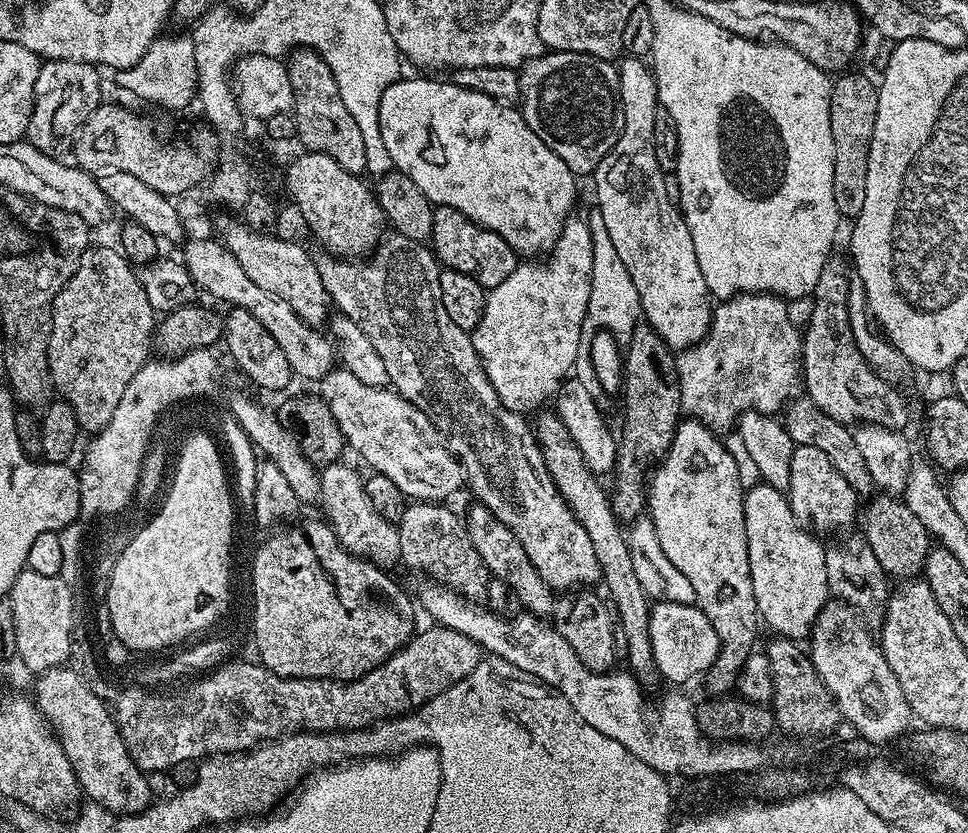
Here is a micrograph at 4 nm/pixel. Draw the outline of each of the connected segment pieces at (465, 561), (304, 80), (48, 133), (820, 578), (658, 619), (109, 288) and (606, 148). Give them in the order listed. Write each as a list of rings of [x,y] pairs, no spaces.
[[[415,501],[409,503],[400,519],[399,552],[401,565],[424,572],[435,583],[456,590],[460,596],[477,602],[488,597],[491,572],[474,549],[470,541],[468,528],[463,519],[448,508],[449,505],[435,501]]]
[[[313,48],[295,49],[287,57],[286,63],[290,74],[290,90],[294,90],[292,106],[296,118],[298,140],[304,143],[303,147],[307,151],[321,152],[334,158],[334,162],[338,162],[338,166],[342,166],[342,170],[357,174],[363,173],[366,169],[366,142],[362,142],[362,134],[358,130],[358,125],[350,115],[350,110],[346,110],[346,102],[342,102],[342,94],[338,94],[338,82],[334,82],[334,74],[328,63]]]
[[[44,60],[41,63],[38,82],[34,82],[34,102],[27,143],[33,144],[48,156],[56,156],[59,148],[75,137],[84,125],[84,119],[102,103],[100,76],[96,72],[99,72],[97,65],[82,62]]]
[[[766,483],[753,484],[745,491],[744,494],[744,517],[746,518],[746,550],[748,551],[748,557],[750,558],[750,582],[754,582],[754,602],[756,608],[760,611],[760,620],[763,623],[768,623],[773,628],[775,635],[784,637],[785,639],[800,640],[802,636],[807,637],[812,630],[812,624],[818,618],[818,614],[824,608],[824,605],[828,603],[830,599],[830,593],[828,591],[828,583],[826,582],[826,554],[824,553],[825,545],[819,544],[815,540],[817,537],[813,535],[811,531],[793,514],[791,506],[788,505],[788,497],[783,491],[774,486],[770,486]]]
[[[653,603],[649,609],[648,630],[656,671],[676,686],[707,673],[722,651],[717,631],[696,604]]]
[[[89,246],[78,262],[78,270],[74,270],[52,304],[52,329],[48,343],[50,378],[55,395],[74,410],[76,425],[84,434],[101,432],[110,418],[114,418],[125,380],[146,363],[150,356],[148,347],[151,349],[154,344],[154,313],[146,299],[146,290],[140,285],[133,265],[125,260],[124,253],[112,248]]]
[[[548,50],[526,61],[518,75],[518,111],[524,115],[526,126],[530,126],[577,177],[595,173],[602,158],[606,158],[614,142],[618,142],[624,121],[620,117],[617,65],[590,54]]]

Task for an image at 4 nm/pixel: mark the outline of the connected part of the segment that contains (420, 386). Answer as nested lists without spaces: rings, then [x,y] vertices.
[[[388,234],[381,239],[376,245],[374,251],[367,258],[337,258],[331,254],[320,254],[315,257],[318,266],[318,274],[322,278],[322,284],[326,286],[328,291],[328,299],[333,305],[336,304],[343,315],[348,316],[354,322],[358,322],[358,326],[362,326],[362,330],[366,333],[366,338],[370,338],[374,350],[378,350],[382,363],[386,365],[386,374],[388,375],[388,384],[400,395],[405,396],[414,406],[418,406],[418,410],[422,410],[422,414],[426,414],[430,418],[430,422],[440,431],[444,438],[444,445],[456,455],[457,460],[464,468],[464,479],[466,481],[467,491],[472,491],[475,499],[482,506],[486,506],[486,510],[490,510],[490,514],[494,514],[494,518],[498,518],[498,522],[502,522],[502,526],[506,526],[514,534],[514,538],[518,538],[518,542],[522,542],[522,550],[526,550],[530,562],[534,562],[534,570],[538,570],[538,574],[542,574],[542,578],[553,590],[580,590],[585,586],[592,586],[600,580],[600,566],[598,557],[594,554],[594,546],[590,543],[590,537],[587,536],[586,530],[582,530],[582,522],[578,522],[578,518],[574,518],[574,514],[570,510],[570,506],[562,498],[562,494],[554,486],[554,482],[550,478],[550,474],[546,470],[546,462],[540,453],[540,445],[536,443],[536,433],[533,425],[524,421],[525,417],[519,412],[512,412],[498,398],[498,394],[494,390],[494,386],[490,382],[490,378],[486,374],[484,364],[480,361],[480,355],[476,353],[476,347],[472,344],[472,338],[469,333],[462,331],[457,324],[450,319],[450,314],[446,314],[446,306],[442,306],[442,290],[440,289],[441,265],[438,263],[431,247],[427,243],[419,240],[411,240],[405,236]]]

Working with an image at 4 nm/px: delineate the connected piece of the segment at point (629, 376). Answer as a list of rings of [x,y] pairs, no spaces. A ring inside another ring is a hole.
[[[647,322],[637,324],[622,352],[624,429],[616,446],[616,489],[610,499],[616,519],[631,522],[646,512],[646,481],[655,465],[664,459],[674,442],[676,425],[682,419],[680,376],[676,373],[674,350]]]

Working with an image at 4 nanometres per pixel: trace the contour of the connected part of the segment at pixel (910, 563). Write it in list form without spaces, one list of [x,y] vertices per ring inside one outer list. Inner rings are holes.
[[[880,494],[877,497],[877,500],[870,501],[865,508],[864,505],[862,508],[862,520],[864,516],[862,535],[864,540],[870,546],[870,550],[874,550],[874,558],[878,558],[882,570],[889,577],[895,578],[897,576],[897,581],[900,582],[907,582],[919,577],[923,573],[924,563],[928,557],[930,547],[930,537],[926,526],[922,526],[922,522],[918,522],[918,518],[914,515],[914,510],[910,510],[910,506],[906,506],[903,499],[887,494]]]

